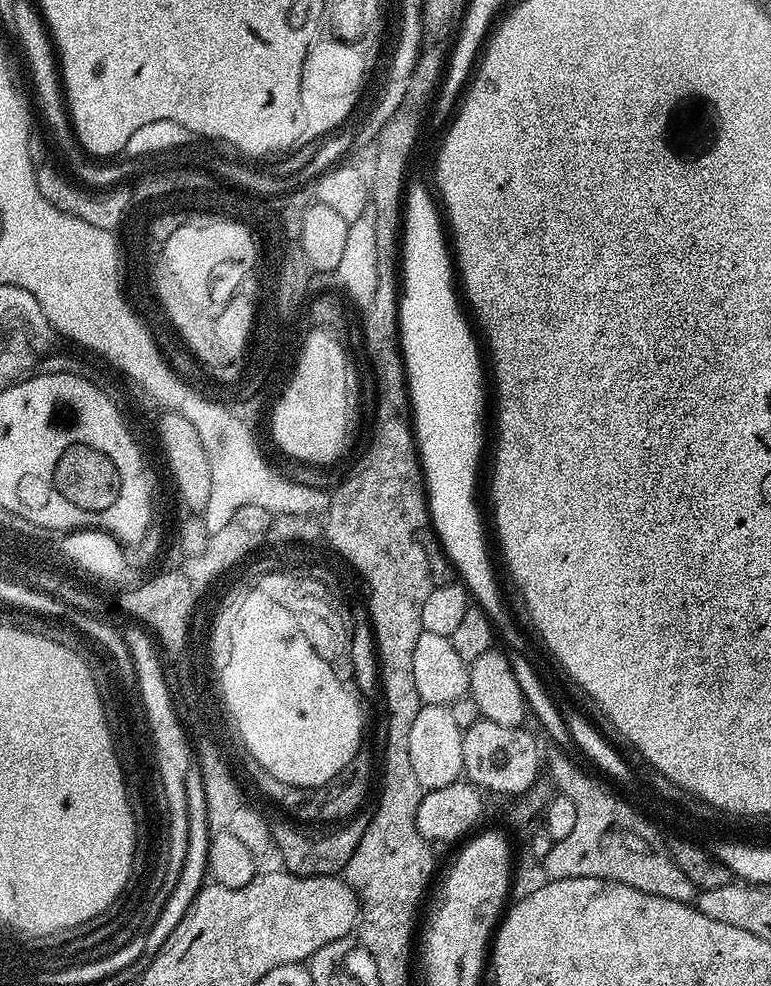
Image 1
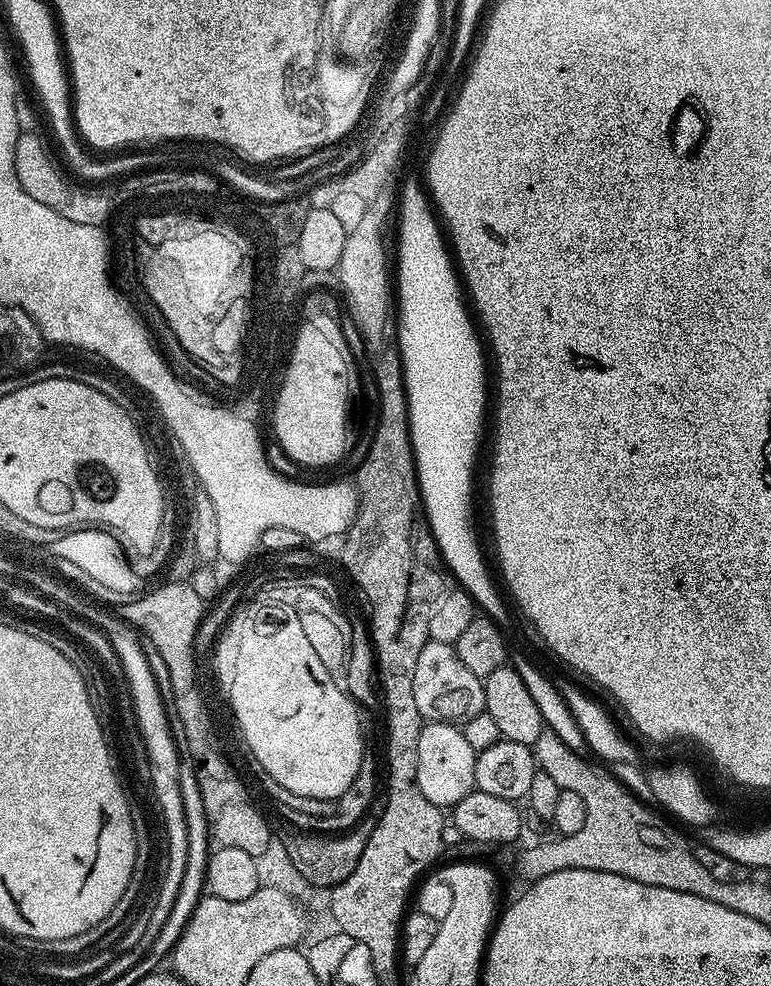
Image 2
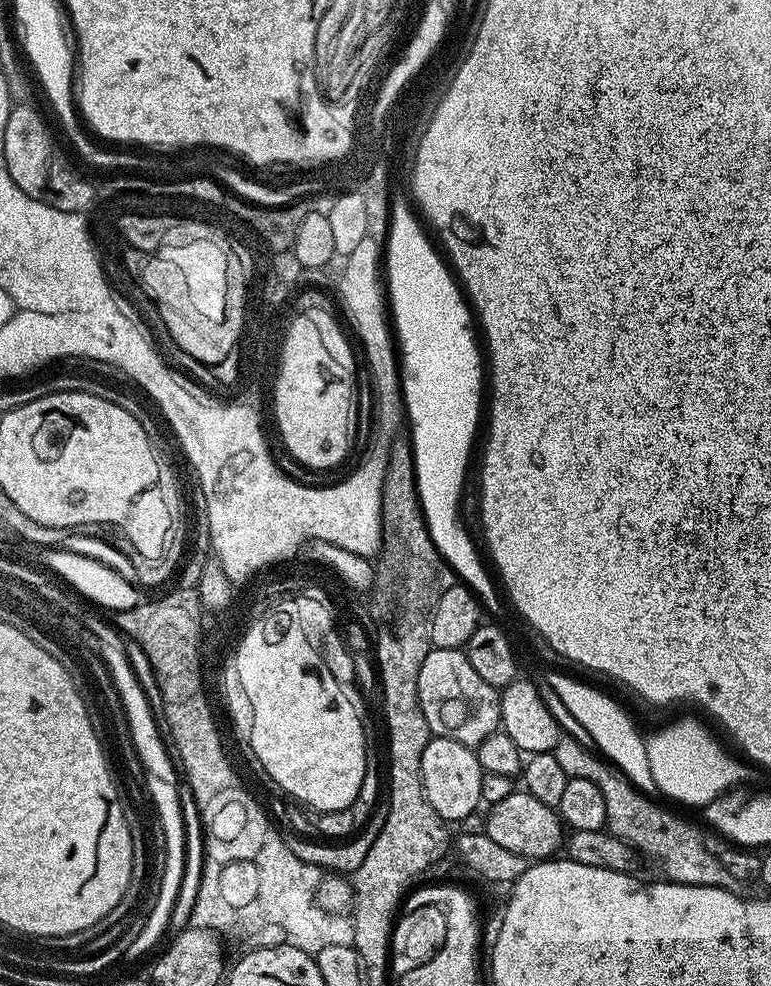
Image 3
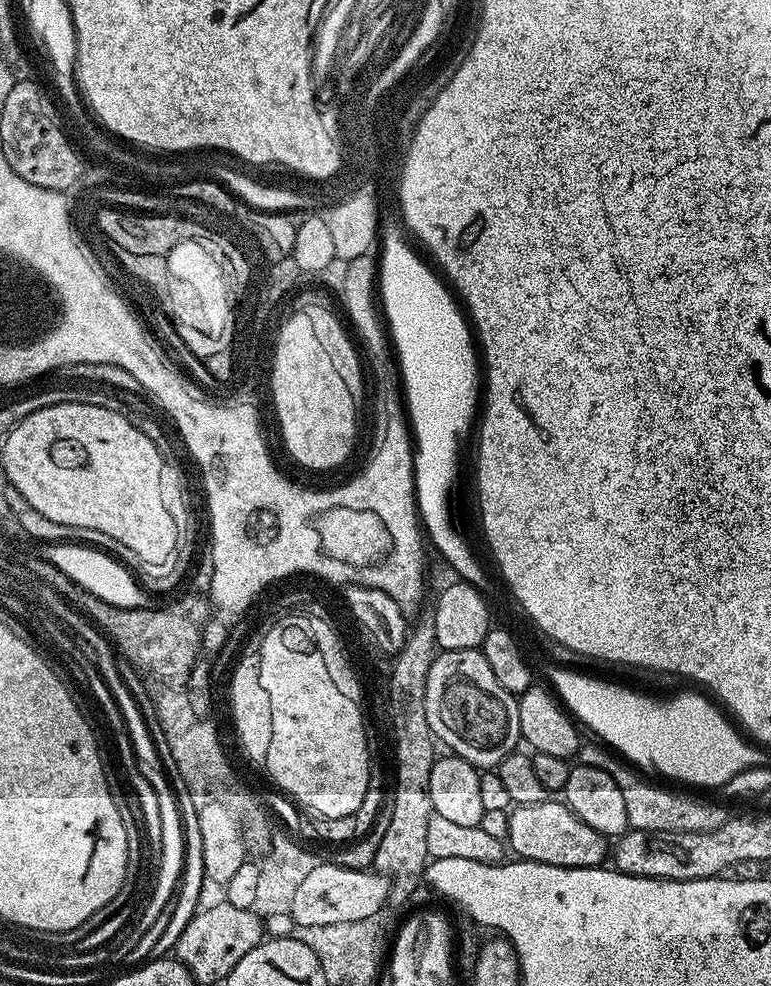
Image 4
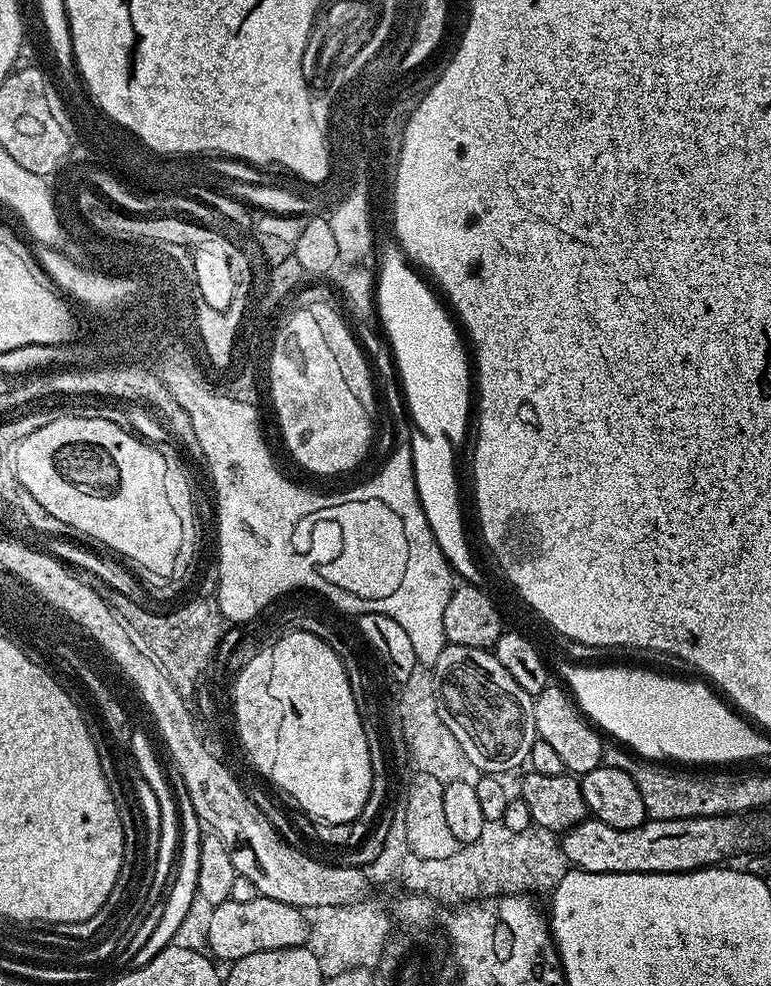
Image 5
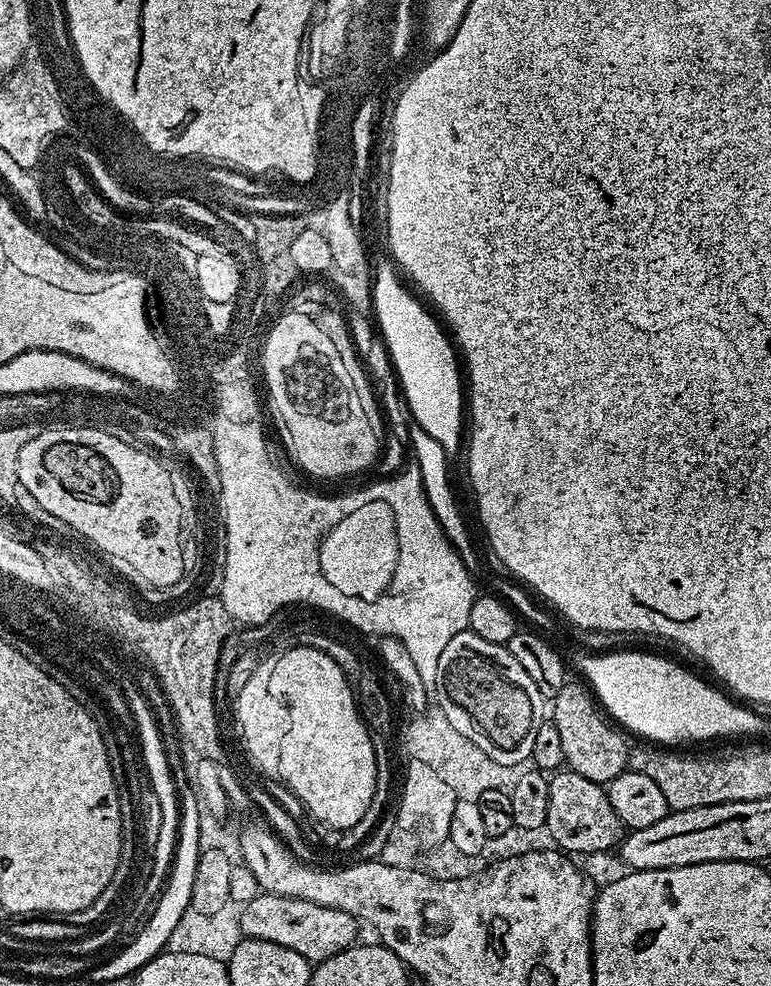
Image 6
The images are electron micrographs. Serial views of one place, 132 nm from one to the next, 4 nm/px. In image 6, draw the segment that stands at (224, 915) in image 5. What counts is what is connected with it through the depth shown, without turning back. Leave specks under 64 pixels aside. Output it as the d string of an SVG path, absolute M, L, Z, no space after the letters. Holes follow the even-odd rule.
M259 894L248 904L239 909L240 928L243 935L250 940L265 940L274 942L278 946L286 946L286 950L298 950L302 958L309 962L319 962L338 954L342 950L353 947L357 943L356 917L346 914L346 910L334 910L330 906L318 906L318 902L306 902L302 898L290 898L289 896L274 896L271 894Z

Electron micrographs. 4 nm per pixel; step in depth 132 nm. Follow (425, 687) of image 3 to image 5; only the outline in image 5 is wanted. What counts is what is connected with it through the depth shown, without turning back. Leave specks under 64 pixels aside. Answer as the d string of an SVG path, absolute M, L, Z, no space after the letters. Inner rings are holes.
M448 644L438 654L432 677L436 683L436 705L442 722L450 726L450 734L458 738L458 746L466 750L466 758L484 774L505 774L511 768L524 764L529 759L531 747L538 739L534 726L534 697L508 673L506 666L498 662L495 651L486 648L471 648Z

